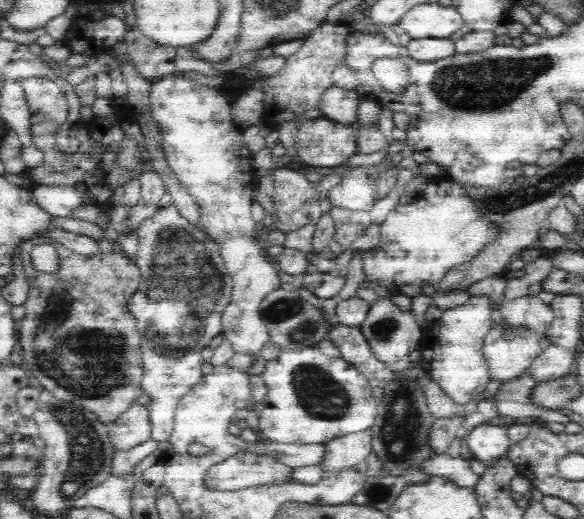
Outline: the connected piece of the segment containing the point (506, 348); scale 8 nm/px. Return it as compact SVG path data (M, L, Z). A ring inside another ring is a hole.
M507 322L495 324L483 342L483 358L489 366L489 378L497 382L513 382L525 370L533 366L539 354L551 346L551 340L543 334L527 330L523 326L513 328ZM503 330L519 332L515 340L505 340Z

